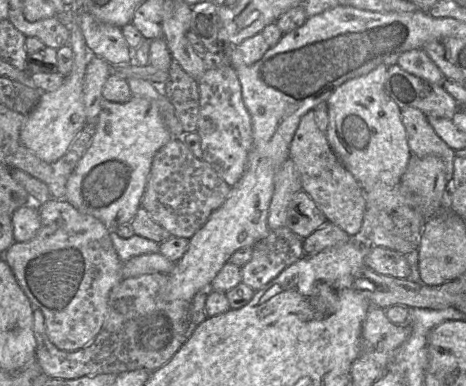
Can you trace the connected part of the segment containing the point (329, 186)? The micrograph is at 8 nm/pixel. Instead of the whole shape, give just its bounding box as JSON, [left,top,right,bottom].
[289,111,367,238]

